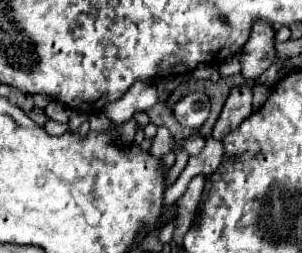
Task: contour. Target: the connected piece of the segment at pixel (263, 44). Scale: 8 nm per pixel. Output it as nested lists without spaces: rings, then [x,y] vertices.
[[[254,24],[252,36],[238,58],[242,64],[240,74],[244,80],[258,80],[262,76],[262,72],[274,62],[274,32],[270,24]]]

